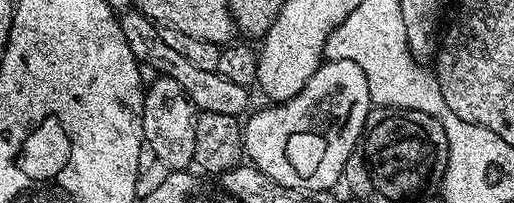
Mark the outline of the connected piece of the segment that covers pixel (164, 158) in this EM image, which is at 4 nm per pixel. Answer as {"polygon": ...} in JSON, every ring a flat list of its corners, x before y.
{"polygon":[[157,75,148,82,143,93,141,126,145,136,144,144,153,152,156,160,162,161,171,171,185,171,193,165,195,149,195,110,186,97,183,87,168,75]]}

